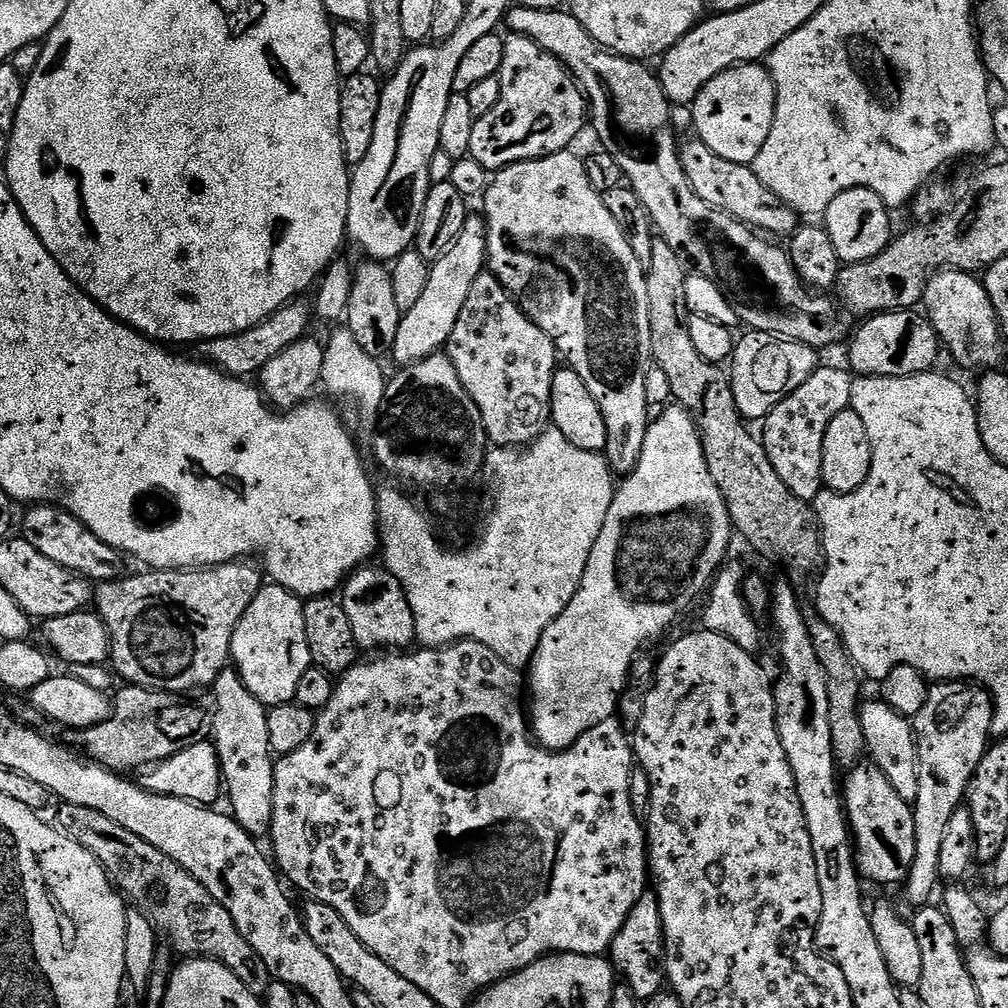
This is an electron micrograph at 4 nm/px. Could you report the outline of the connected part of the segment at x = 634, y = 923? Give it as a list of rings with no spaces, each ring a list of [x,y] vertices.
[[[645,890],[642,898],[630,910],[630,918],[618,930],[610,949],[612,967],[619,979],[632,991],[637,1001],[644,1002],[656,996],[666,984],[664,975],[664,931],[662,930],[662,912],[658,906],[655,891]]]

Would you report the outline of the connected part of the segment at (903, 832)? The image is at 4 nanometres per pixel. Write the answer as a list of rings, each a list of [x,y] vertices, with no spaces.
[[[871,762],[857,764],[845,776],[848,777],[842,780],[842,799],[848,814],[857,872],[865,881],[903,885],[916,853],[913,805],[894,791],[894,786],[886,782],[886,774]]]

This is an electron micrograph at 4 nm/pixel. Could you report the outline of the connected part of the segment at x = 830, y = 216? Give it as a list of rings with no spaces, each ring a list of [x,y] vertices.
[[[855,188],[854,190],[842,190],[834,202],[822,217],[822,227],[830,234],[830,242],[834,242],[834,250],[838,250],[838,258],[844,264],[857,264],[866,262],[892,243],[894,231],[892,232],[892,220],[888,205],[874,194],[869,188]]]

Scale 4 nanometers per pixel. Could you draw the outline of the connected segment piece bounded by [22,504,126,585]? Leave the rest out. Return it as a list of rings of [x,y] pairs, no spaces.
[[[37,504],[29,507],[24,516],[24,532],[22,538],[38,550],[38,554],[46,554],[50,562],[58,562],[58,566],[66,566],[66,570],[85,576],[97,585],[108,584],[125,575],[125,557],[111,548],[98,534],[94,534],[74,514],[66,509],[51,504]]]

